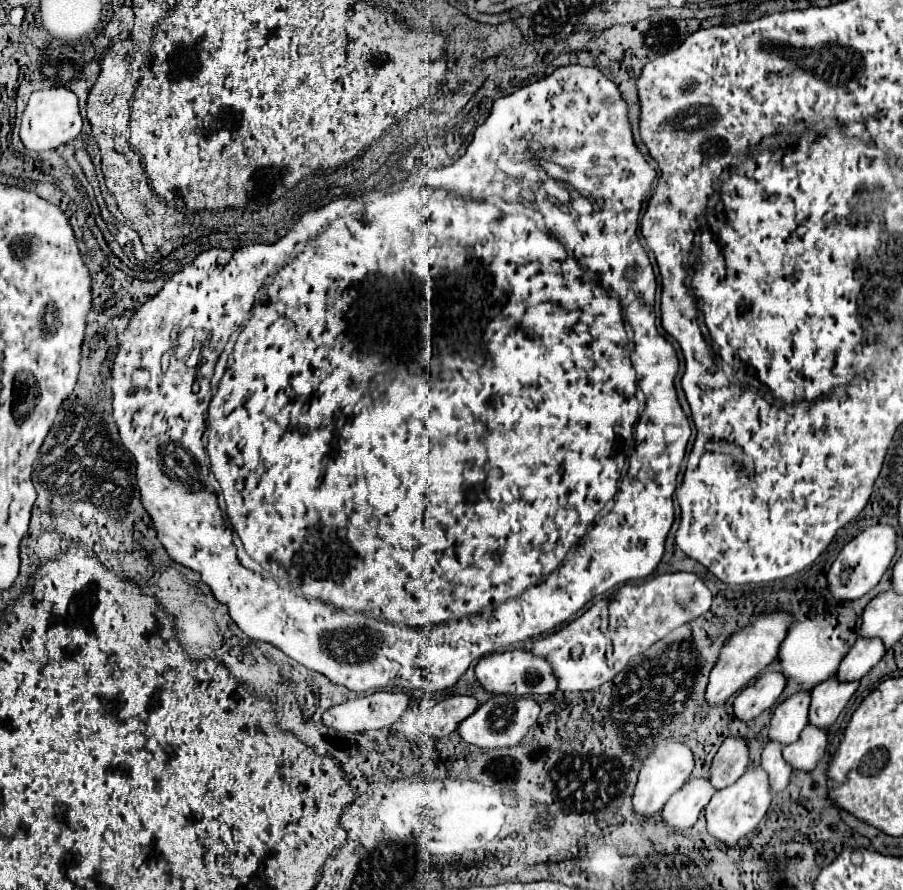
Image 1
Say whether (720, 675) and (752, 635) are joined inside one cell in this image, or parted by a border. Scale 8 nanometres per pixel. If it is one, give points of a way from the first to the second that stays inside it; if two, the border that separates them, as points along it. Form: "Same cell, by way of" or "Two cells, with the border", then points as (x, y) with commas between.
Same cell, by way of (741, 656)

